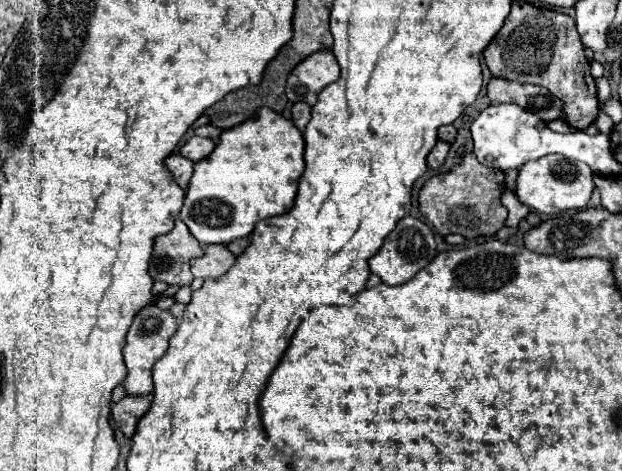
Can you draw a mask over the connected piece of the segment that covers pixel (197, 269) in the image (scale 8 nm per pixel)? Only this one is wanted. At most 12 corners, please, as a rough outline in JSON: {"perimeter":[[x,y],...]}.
{"perimeter":[[206,245],[192,259],[194,277],[216,279],[236,257],[224,245]]}

